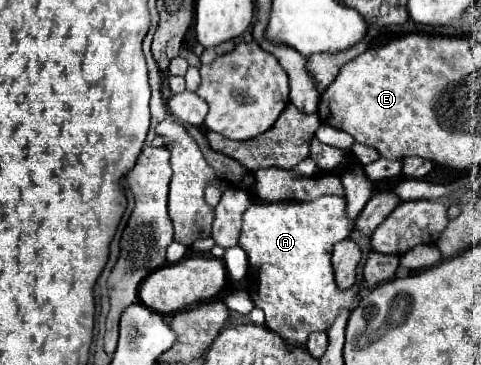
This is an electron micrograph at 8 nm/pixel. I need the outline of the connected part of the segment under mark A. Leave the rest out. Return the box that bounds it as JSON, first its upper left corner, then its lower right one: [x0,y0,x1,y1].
[240,197,358,345]

